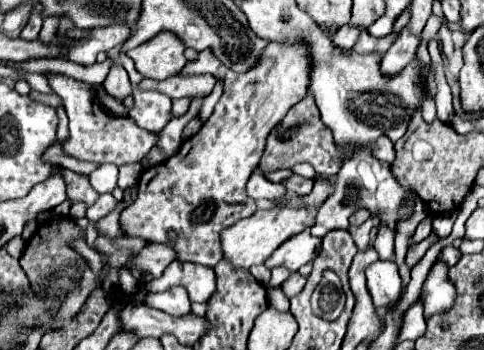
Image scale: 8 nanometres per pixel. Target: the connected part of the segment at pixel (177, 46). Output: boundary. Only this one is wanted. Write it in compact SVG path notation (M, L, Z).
M159 32L151 40L129 50L129 56L145 78L165 80L185 66L187 58L183 56L183 50L185 46L175 34Z

